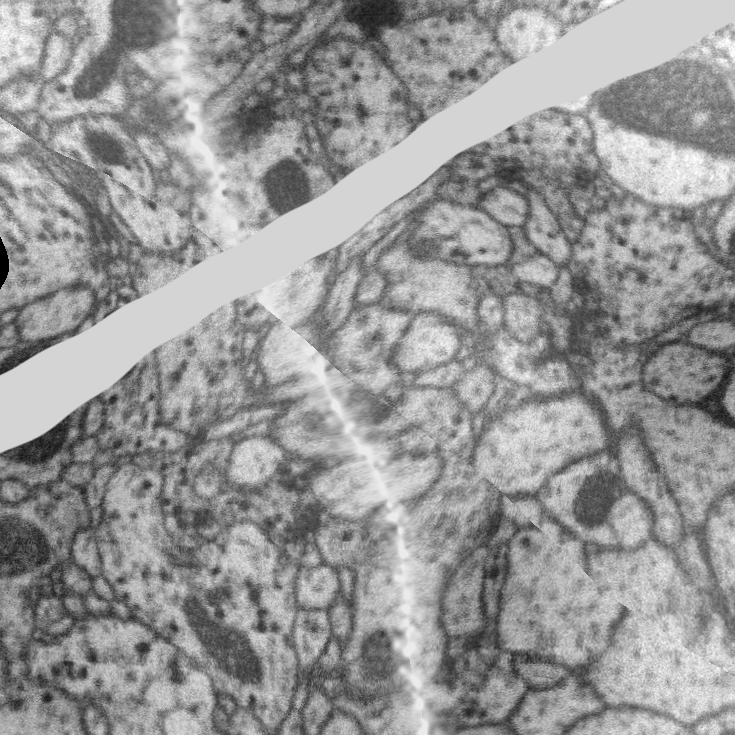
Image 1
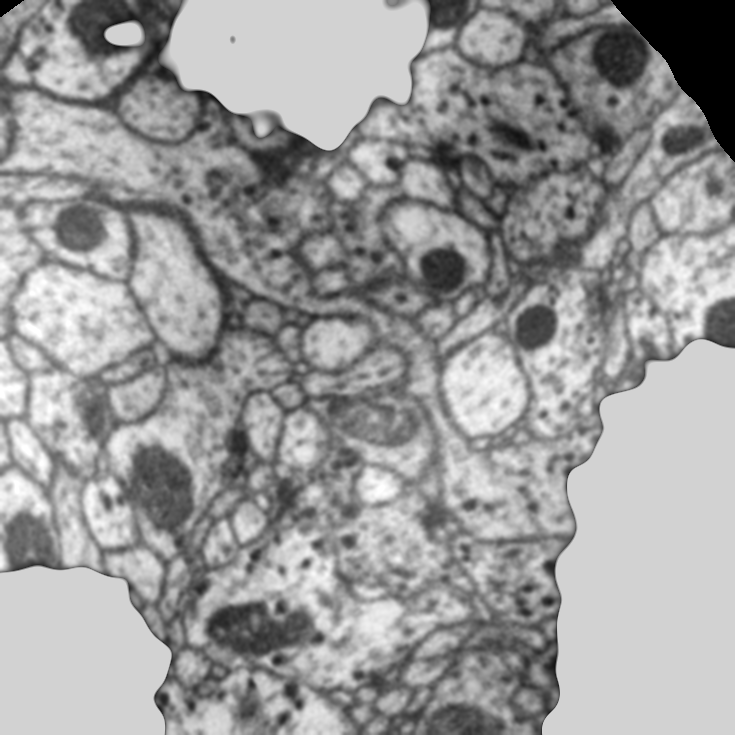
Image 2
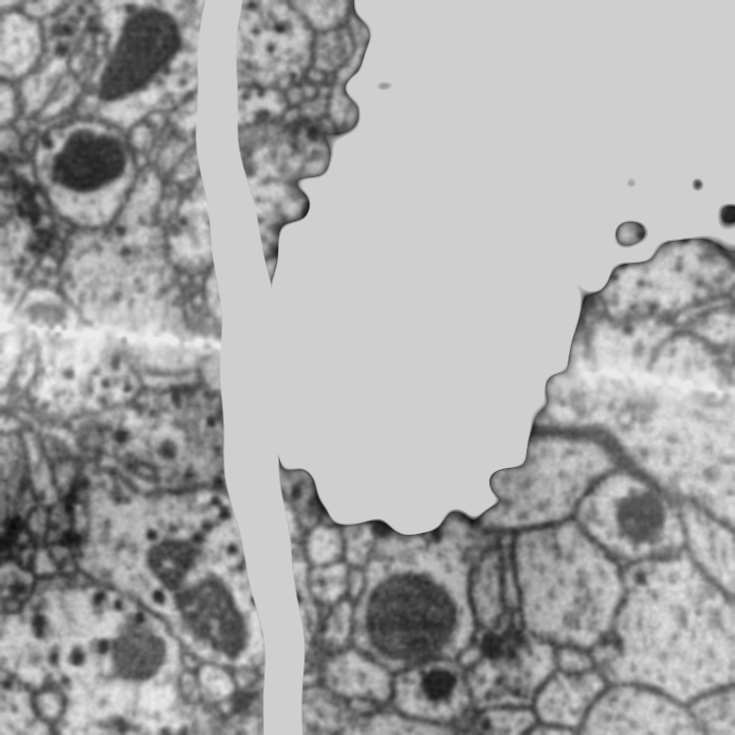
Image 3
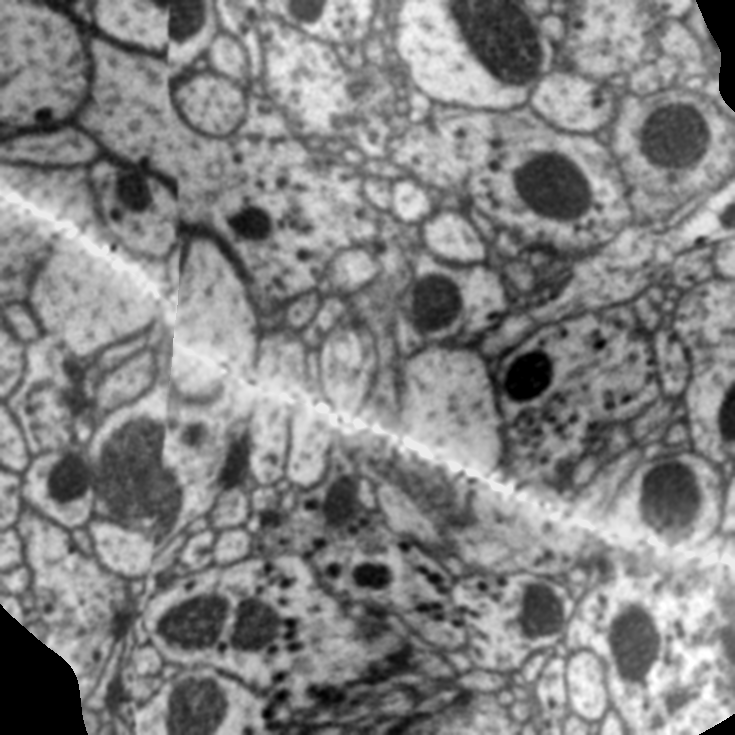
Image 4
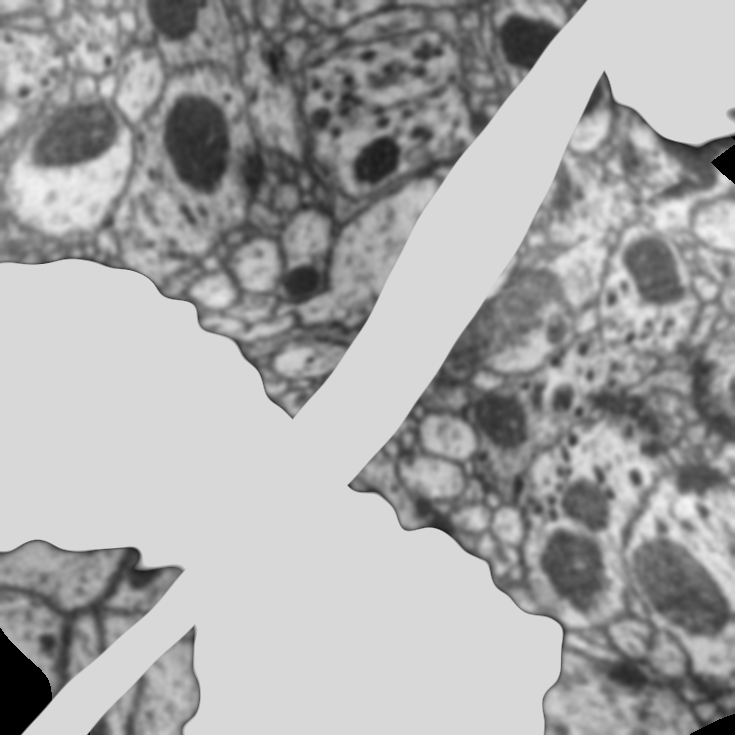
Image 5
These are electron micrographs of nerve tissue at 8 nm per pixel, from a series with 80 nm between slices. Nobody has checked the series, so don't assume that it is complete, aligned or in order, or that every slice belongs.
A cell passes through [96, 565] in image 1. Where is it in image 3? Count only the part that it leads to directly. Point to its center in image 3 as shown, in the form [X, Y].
[41, 477]

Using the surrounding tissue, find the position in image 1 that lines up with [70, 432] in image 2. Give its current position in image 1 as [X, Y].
[459, 699]

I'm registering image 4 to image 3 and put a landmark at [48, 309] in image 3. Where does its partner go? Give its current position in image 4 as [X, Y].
[555, 594]

